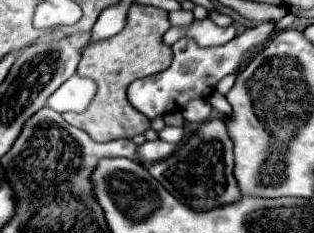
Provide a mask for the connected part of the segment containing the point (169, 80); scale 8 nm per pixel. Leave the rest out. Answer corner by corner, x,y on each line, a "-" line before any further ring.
267,21
267,23
261,23
261,25
253,27
253,29
243,31
241,35
237,35
227,45
211,47
211,49
197,47
197,43
191,41
191,39
181,39
181,41
177,41
173,45
173,63
171,63
171,67
167,71
163,71
163,73
153,75
153,77
133,81
129,85
129,89
127,89
127,99
137,111
141,111
149,119
155,119
155,117
165,115
165,113
181,111
193,99
207,99
215,91
217,83
223,77
235,73
241,65
245,65
245,59
249,55
253,55
257,47
267,43
267,39
273,35
273,31
275,31
275,23

